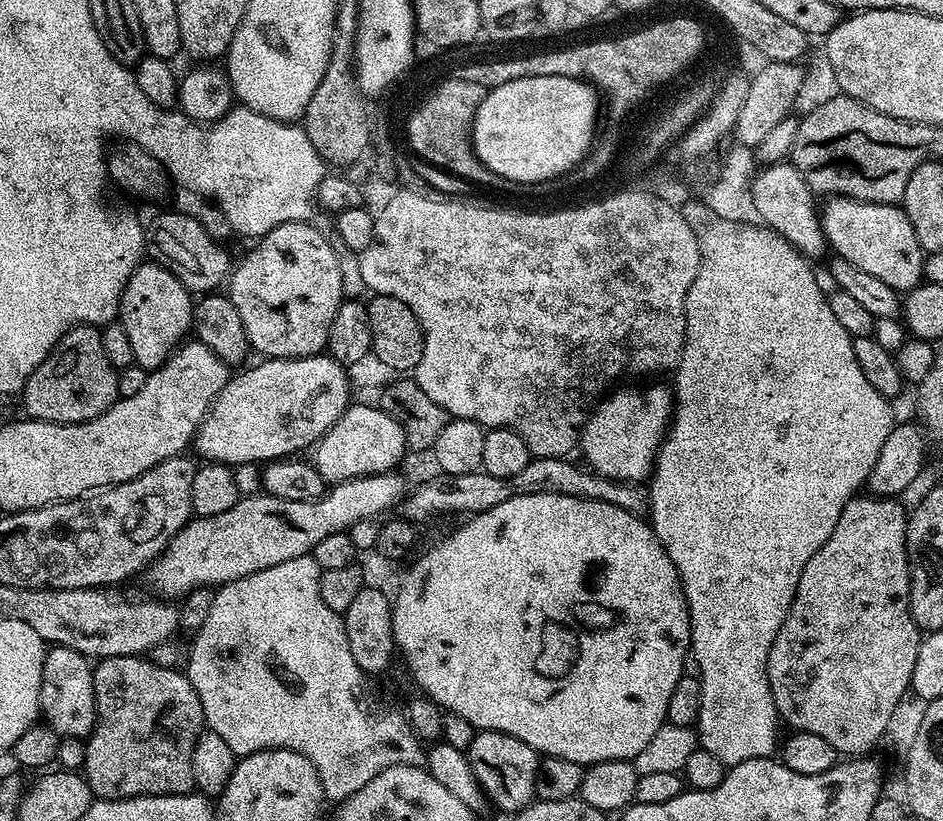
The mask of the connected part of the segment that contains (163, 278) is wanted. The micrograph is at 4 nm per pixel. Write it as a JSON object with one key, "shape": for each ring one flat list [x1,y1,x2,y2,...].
{"shape":[[140,263,126,282,118,313,118,323,126,326,126,335,134,349,134,363,149,370,161,368,189,335,193,311,193,293,177,276,161,264]]}

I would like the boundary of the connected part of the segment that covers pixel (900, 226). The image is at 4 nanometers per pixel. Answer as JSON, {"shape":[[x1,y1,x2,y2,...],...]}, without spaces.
{"shape":[[844,196,829,199,825,204,828,205,822,208,824,239,835,255,880,278,898,294,907,294,921,283,926,253,918,246,914,226,910,226,903,207,867,204,865,200,847,200]]}

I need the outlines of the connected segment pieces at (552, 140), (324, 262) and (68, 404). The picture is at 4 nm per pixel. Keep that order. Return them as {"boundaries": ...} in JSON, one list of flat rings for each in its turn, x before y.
{"boundaries":[[[566,77,518,78,491,89,477,106,472,120,476,157,495,174,518,183,534,183,568,173,589,153,597,135,596,96,597,89,588,81]],[[308,222,283,224,259,237,257,248,248,252,244,261,237,263,230,273,230,295,238,310,249,345,264,358,291,360,297,356,314,356,325,351,330,322,341,300,345,299,344,276,340,273,340,260,332,249,333,241,323,236]],[[78,324,63,336,52,353,30,374,24,384,24,408,33,420,55,424,81,424,102,415,121,399,117,369,102,351,100,328]]]}

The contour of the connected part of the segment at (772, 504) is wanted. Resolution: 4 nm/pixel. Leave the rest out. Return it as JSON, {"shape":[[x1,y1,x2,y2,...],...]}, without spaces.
{"shape":[[726,220,713,223,700,236,700,269,690,286,690,290,686,294,686,302,684,303,684,349,680,355,680,363,674,369,674,377,676,376,676,386,674,385,674,415,671,417,670,427,665,431,663,440,656,452,655,467,650,475,650,483,652,482,652,485,649,483,646,489,650,505,652,533,660,540,660,545,666,550,670,562,674,562,674,566,678,570,680,585,684,588,684,597,688,603,688,616,692,620,692,646,690,652,694,660,696,656,696,664,700,667,700,672,698,671,700,712,697,714,694,725,695,731,698,733,698,744,699,747,704,748,710,754,714,754,714,758,721,760,724,765,731,766,741,764,747,760,753,760,754,758,771,757,775,753,772,752,775,748,777,751,776,724,778,725,778,713,776,711,776,703,772,697,772,691,770,690,770,682,768,681,770,646,774,642,774,638,778,634,778,630,790,610,792,599,798,586,798,578,802,574,806,562,830,538,830,534,834,530,834,526,838,526,838,518,842,514,844,507,848,505,849,500,865,487,868,476,872,472,874,462,878,458,886,438,892,433,894,419,892,420,892,408,888,405,891,404,889,397,882,395,878,390,874,390,874,386,870,386,870,382,866,382,866,374,862,374,862,370,858,366,858,358,854,358,853,337,849,336,846,330,842,330,842,325,838,322,838,318,834,318,834,310,830,310,826,299,826,292,820,289,820,284,816,281,816,276,812,273,811,266,808,265,811,263,801,256,795,248,790,247,777,232,773,232,772,229,765,228,759,223,739,224,736,221]]}

